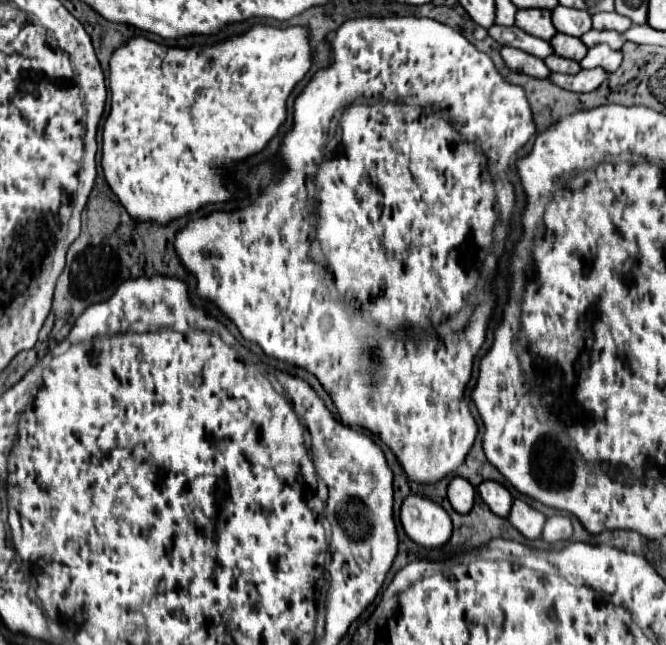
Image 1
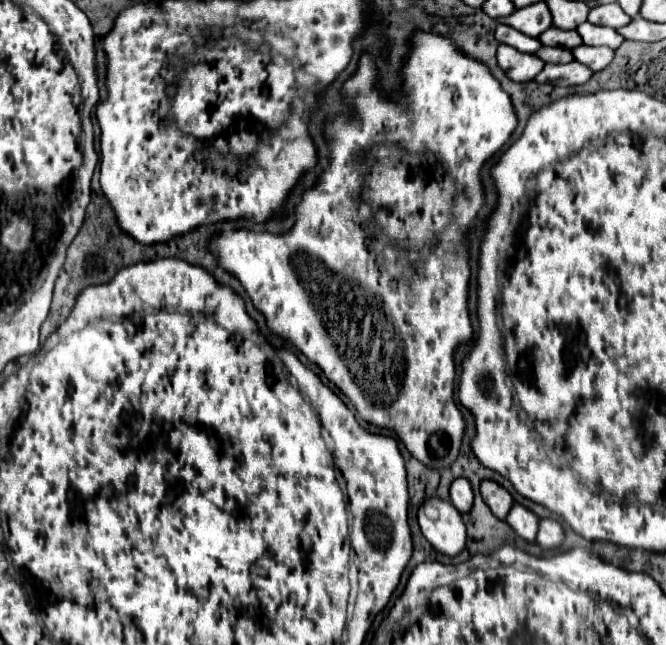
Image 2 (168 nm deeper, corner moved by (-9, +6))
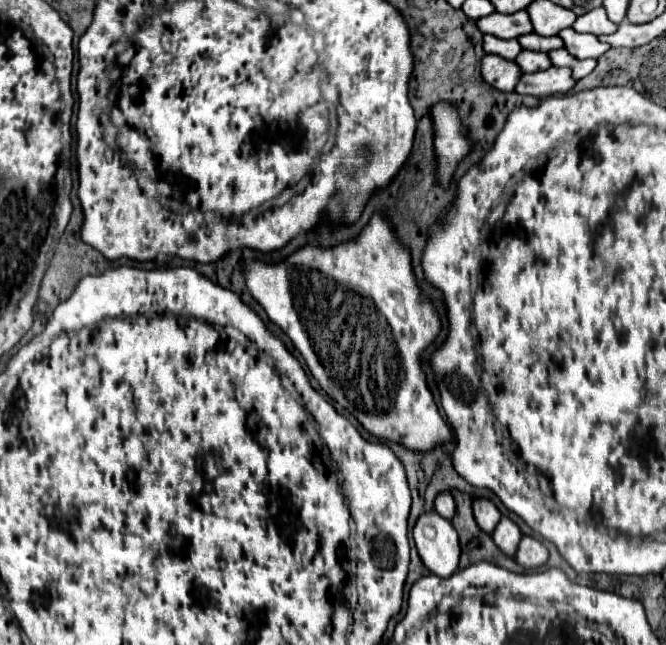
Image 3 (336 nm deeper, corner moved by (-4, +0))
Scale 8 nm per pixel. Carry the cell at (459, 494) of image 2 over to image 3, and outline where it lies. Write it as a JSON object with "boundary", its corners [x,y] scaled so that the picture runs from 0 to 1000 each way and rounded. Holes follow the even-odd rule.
{"boundary":[[[662,763],[656,772],[653,772],[653,794],[671,806],[677,806],[683,800],[683,778],[677,772],[674,763]]]}

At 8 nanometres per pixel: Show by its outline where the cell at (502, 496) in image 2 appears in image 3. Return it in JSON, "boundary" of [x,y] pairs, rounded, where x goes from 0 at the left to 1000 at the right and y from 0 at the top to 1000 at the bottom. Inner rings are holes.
{"boundary":[[[728,772],[710,775],[710,800],[713,800],[716,816],[719,816],[725,825],[731,825],[731,828],[737,828],[737,825],[743,822],[746,809],[749,809],[749,803],[752,803],[749,791],[743,788],[743,781],[740,781],[737,775],[728,775]]]}

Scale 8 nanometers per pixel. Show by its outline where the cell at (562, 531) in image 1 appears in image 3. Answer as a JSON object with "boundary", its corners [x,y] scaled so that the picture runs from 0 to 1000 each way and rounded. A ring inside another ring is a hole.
{"boundary":[[[785,831],[779,850],[773,856],[773,871],[785,881],[809,881],[821,871],[824,856],[821,850],[800,831]]]}

